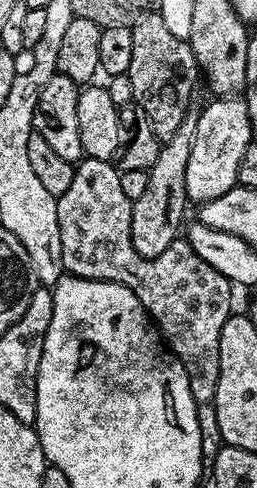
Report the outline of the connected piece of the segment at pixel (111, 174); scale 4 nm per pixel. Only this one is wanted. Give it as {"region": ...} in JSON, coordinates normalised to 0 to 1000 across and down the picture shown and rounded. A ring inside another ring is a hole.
{"region":[[[335,322],[300,332],[280,359],[280,383],[222,404],[226,455],[233,457],[233,506],[241,508],[241,547],[268,566],[339,568],[377,576],[447,576],[490,584],[545,613],[572,641],[607,660],[619,676],[650,693],[677,697],[673,721],[689,738],[724,754],[739,779],[747,818],[770,836],[770,865],[786,893],[786,957],[817,965],[833,959],[833,936],[864,922],[872,910],[856,891],[856,867],[840,867],[833,820],[840,785],[856,768],[856,682],[872,662],[903,648],[895,633],[895,592],[903,580],[840,547],[809,547],[763,514],[716,490],[685,490],[638,514],[638,523],[576,529],[553,527],[514,506],[506,488],[506,451],[514,449],[514,414],[467,383],[471,352],[432,332],[393,330],[370,322]]]}

